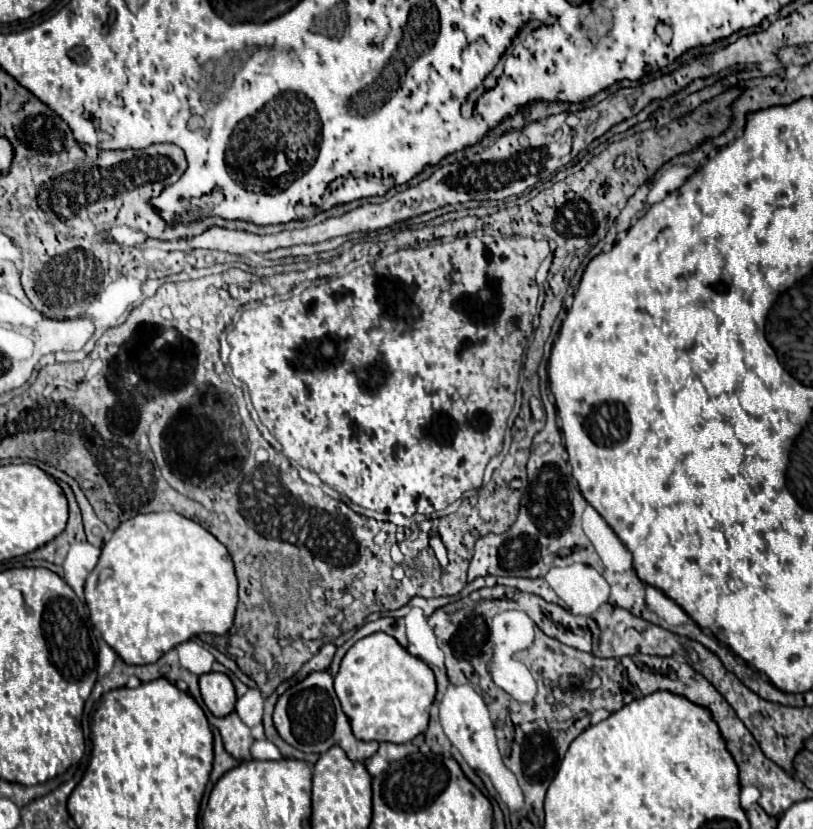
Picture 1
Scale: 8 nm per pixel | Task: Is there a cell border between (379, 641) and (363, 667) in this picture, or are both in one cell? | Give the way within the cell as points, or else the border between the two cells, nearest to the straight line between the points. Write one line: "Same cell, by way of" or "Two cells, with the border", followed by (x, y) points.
Same cell, by way of (374, 655)

